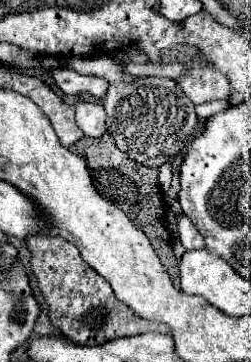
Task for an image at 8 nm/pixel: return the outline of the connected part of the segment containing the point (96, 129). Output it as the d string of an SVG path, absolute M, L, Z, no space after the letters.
M101 101L95 103L85 103L85 107L75 107L77 109L77 125L81 131L89 137L101 137L105 129L105 109Z

